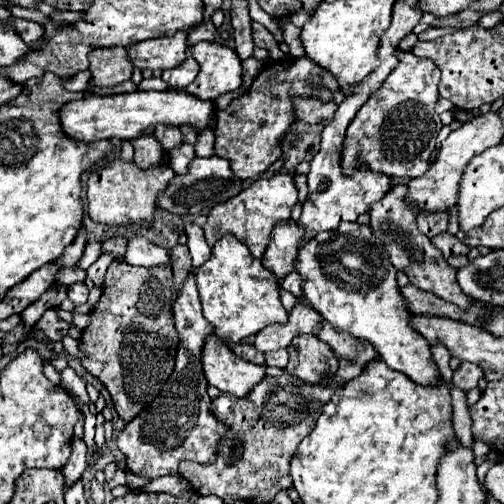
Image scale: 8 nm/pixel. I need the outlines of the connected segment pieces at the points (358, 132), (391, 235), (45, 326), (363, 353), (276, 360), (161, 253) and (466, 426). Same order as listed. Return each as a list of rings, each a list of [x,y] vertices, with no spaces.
[[[399,50],[397,56],[399,66],[385,78],[381,88],[367,98],[367,104],[361,106],[347,128],[343,142],[343,172],[347,176],[365,164],[391,178],[413,180],[423,176],[431,164],[437,134],[443,126],[439,114],[435,112],[441,72],[433,60],[419,58],[409,50]]]
[[[397,182],[387,192],[387,196],[383,196],[377,204],[373,204],[369,208],[369,216],[371,216],[371,224],[369,226],[371,226],[373,234],[385,244],[385,248],[389,252],[389,258],[391,258],[391,264],[397,270],[403,270],[409,276],[411,284],[415,284],[421,290],[433,292],[439,298],[443,298],[447,302],[453,302],[453,304],[457,304],[461,308],[469,308],[471,300],[463,294],[463,290],[457,284],[457,278],[455,278],[457,270],[451,268],[445,262],[443,254],[431,244],[431,240],[417,230],[417,226],[415,226],[417,208],[413,204],[407,204],[405,196],[407,196],[407,186]]]
[[[49,308],[41,316],[41,320],[35,324],[35,328],[43,330],[45,336],[49,336],[53,342],[59,342],[59,340],[63,340],[67,336],[69,324],[57,316],[57,308]]]
[[[325,324],[323,330],[317,334],[317,338],[327,342],[333,348],[335,356],[339,358],[339,370],[333,376],[335,382],[347,382],[359,376],[365,364],[377,356],[375,348],[369,342],[353,338],[349,334],[341,334],[331,324]]]
[[[287,350],[267,352],[267,354],[265,354],[265,364],[267,364],[267,366],[277,366],[277,368],[285,368],[285,366],[287,366]]]
[[[135,236],[127,244],[127,254],[125,260],[133,266],[145,266],[145,268],[155,268],[159,264],[171,264],[171,254],[169,250],[149,242],[147,238]]]
[[[451,384],[451,398],[453,398],[453,428],[459,436],[459,442],[467,448],[473,448],[473,434],[471,434],[471,418],[467,410],[467,396],[461,388]]]

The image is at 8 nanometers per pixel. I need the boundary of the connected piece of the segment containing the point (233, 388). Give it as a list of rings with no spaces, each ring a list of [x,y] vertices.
[[[209,336],[203,346],[203,372],[209,386],[225,394],[247,396],[263,378],[267,366],[257,366],[237,358],[223,340]]]

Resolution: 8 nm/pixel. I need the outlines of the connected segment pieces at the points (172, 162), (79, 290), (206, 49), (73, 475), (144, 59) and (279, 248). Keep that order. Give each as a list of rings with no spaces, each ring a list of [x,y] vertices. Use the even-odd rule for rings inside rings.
[[[183,144],[183,146],[179,146],[167,154],[167,162],[171,168],[175,168],[177,174],[185,174],[193,158],[195,158],[193,144]]]
[[[77,282],[69,288],[69,298],[79,306],[79,304],[85,304],[87,298],[89,298],[89,288],[85,286],[85,282]]]
[[[197,42],[195,46],[191,46],[191,56],[199,62],[201,70],[199,76],[195,78],[193,84],[189,84],[185,90],[201,100],[215,100],[219,94],[237,90],[241,86],[241,60],[235,54],[233,48],[229,48],[227,44],[219,44],[219,42]]]
[[[73,438],[73,452],[69,456],[69,462],[63,468],[63,476],[65,476],[65,490],[79,480],[79,476],[83,474],[83,470],[87,468],[87,446],[81,438]]]
[[[183,30],[175,36],[143,40],[129,48],[129,56],[139,70],[171,70],[183,64],[187,58],[187,48],[187,30]]]
[[[287,220],[275,226],[271,242],[263,254],[263,266],[271,270],[277,278],[285,278],[289,272],[295,270],[293,262],[297,258],[297,250],[303,240],[303,230],[297,222]]]

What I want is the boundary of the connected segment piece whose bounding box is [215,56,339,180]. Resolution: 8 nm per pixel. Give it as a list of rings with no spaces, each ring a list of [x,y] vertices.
[[[307,56],[283,58],[263,66],[261,74],[253,80],[251,88],[241,96],[231,100],[231,104],[219,112],[215,128],[215,152],[221,158],[229,158],[231,170],[241,180],[253,180],[263,174],[275,160],[281,158],[281,140],[295,120],[293,100],[299,96],[315,96],[317,100],[329,102],[339,90],[339,80],[329,72],[323,72]]]

